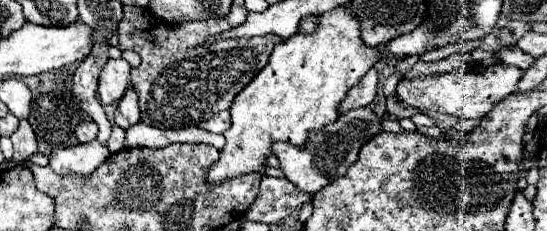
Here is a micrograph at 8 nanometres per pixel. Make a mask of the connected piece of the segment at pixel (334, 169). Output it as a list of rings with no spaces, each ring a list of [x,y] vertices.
[[[352,109],[352,113],[344,113],[340,115],[332,125],[328,125],[326,129],[322,129],[320,133],[314,135],[314,139],[308,141],[308,145],[302,147],[294,147],[290,143],[276,143],[274,145],[274,155],[278,157],[282,171],[286,173],[286,179],[292,181],[298,189],[302,189],[304,193],[318,193],[322,187],[326,187],[328,183],[332,183],[336,177],[340,177],[340,167],[350,167],[358,161],[358,151],[360,147],[374,137],[376,133],[380,133],[380,119],[372,109]]]

